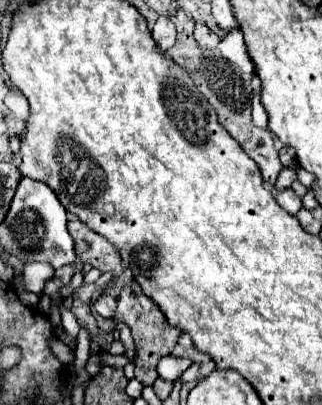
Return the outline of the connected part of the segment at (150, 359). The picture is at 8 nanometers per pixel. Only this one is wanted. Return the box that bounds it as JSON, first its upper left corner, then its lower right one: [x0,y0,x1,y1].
[110,281,182,385]

